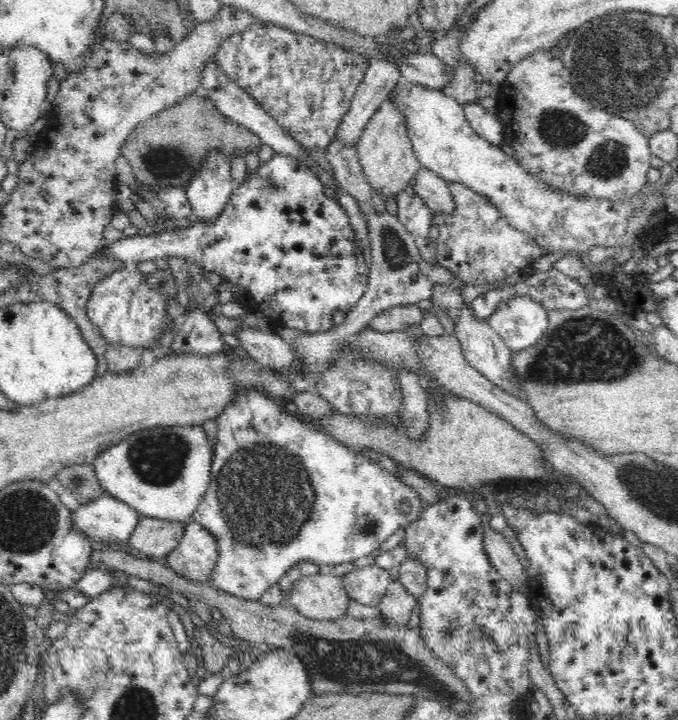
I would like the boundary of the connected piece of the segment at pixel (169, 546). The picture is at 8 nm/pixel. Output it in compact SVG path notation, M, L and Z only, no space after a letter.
M140 515L138 526L130 535L128 545L149 558L166 557L183 537L187 522L170 522Z

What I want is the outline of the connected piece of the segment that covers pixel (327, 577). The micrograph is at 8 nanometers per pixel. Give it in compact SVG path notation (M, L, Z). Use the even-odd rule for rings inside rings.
M310 574L294 582L289 602L302 616L312 620L343 620L348 616L349 596L343 587L343 577L334 574Z

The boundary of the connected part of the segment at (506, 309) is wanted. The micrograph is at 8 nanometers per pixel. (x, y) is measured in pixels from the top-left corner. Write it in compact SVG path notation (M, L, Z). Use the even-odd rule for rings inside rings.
M514 296L492 313L489 325L510 350L521 351L542 338L549 312L529 296Z

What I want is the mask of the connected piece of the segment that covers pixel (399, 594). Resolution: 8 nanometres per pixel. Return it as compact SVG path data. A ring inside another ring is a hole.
M397 579L385 590L384 598L379 604L379 614L390 623L405 628L410 621L417 598L414 598Z

